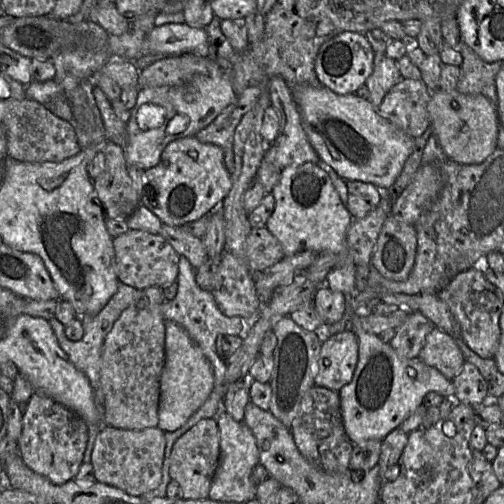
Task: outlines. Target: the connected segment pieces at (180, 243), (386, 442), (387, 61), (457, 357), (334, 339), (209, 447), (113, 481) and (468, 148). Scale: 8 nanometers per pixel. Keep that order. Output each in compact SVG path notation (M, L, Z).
M162 223L159 234L179 255L185 256L196 270L206 260L207 252L203 240L188 232L184 227Z
M395 428L382 440L381 453L378 460L380 486L398 476L399 467L397 463L407 442L408 434L400 428Z
M375 53L374 70L366 81L370 92L369 101L379 108L385 96L398 82L403 79L397 61L385 54Z
M434 327L426 336L418 358L450 380L461 371L465 363L462 351L454 339L438 327Z
M348 329L323 340L315 385L339 392L351 382L358 363L359 342Z
M216 418L202 419L177 439L170 456L169 475L179 484L184 499L204 500L208 498L219 459L220 440Z
M103 426L91 454L97 482L113 486L128 495L141 497L157 488L162 480L166 439L159 428L123 430Z
M438 89L431 92L428 112L431 119L432 134L436 135L442 149L452 160L461 164L479 164L497 148L499 119L496 106L485 96L462 94L457 90L445 91Z

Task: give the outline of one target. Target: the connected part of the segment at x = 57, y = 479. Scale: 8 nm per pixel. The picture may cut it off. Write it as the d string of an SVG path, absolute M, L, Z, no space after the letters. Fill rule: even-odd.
M36 392L26 405L22 416L22 432L17 442L23 462L54 485L74 479L83 463L88 441L87 423L70 409L40 392Z

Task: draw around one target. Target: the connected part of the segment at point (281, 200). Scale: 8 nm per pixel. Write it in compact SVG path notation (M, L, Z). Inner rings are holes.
M310 162L288 166L281 171L280 179L274 186L272 194L276 205L267 220L266 228L281 243L285 256L309 250L315 253L330 251L343 257L342 265L327 274L325 285L333 291L352 295L355 292L356 266L348 256L346 241L352 215L342 203L329 174L318 164Z

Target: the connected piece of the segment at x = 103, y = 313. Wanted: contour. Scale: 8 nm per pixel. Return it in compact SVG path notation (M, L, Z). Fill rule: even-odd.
M119 281L118 288L114 296L96 315L84 315L78 318L82 322L84 335L79 341L71 341L65 335L65 326L56 318L49 322L60 348L67 354L70 362L88 378L93 389L96 402L103 408L104 394L101 386L100 367L101 355L104 341L112 330L114 323L120 317L121 313L142 296L142 290L137 289Z

